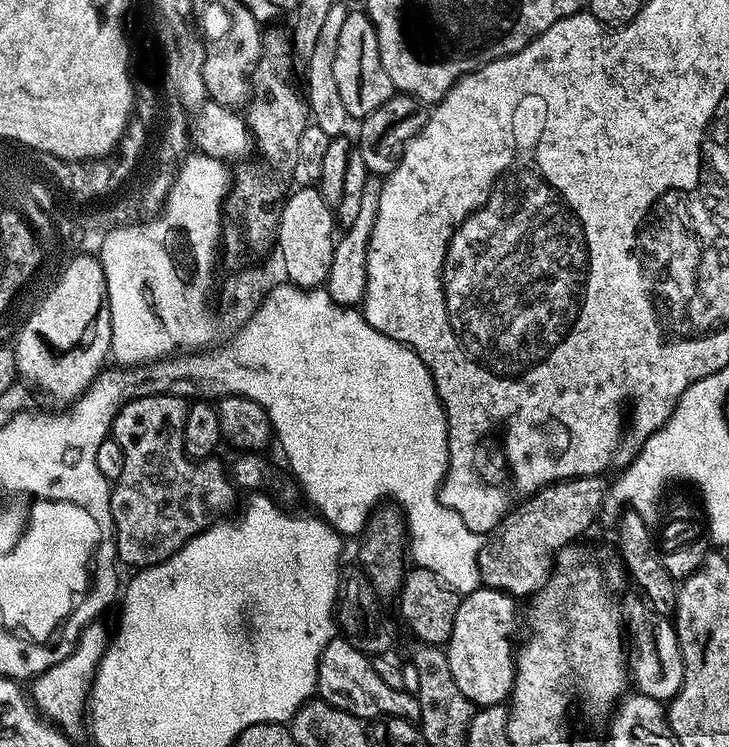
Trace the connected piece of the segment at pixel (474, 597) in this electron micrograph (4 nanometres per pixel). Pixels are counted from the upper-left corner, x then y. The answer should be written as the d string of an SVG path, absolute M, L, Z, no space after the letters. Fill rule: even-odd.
M483 586L467 593L457 603L446 651L450 674L454 674L458 690L462 690L474 706L488 708L491 704L504 704L511 697L516 677L514 644L512 648L512 639L516 636L516 604L517 597Z

